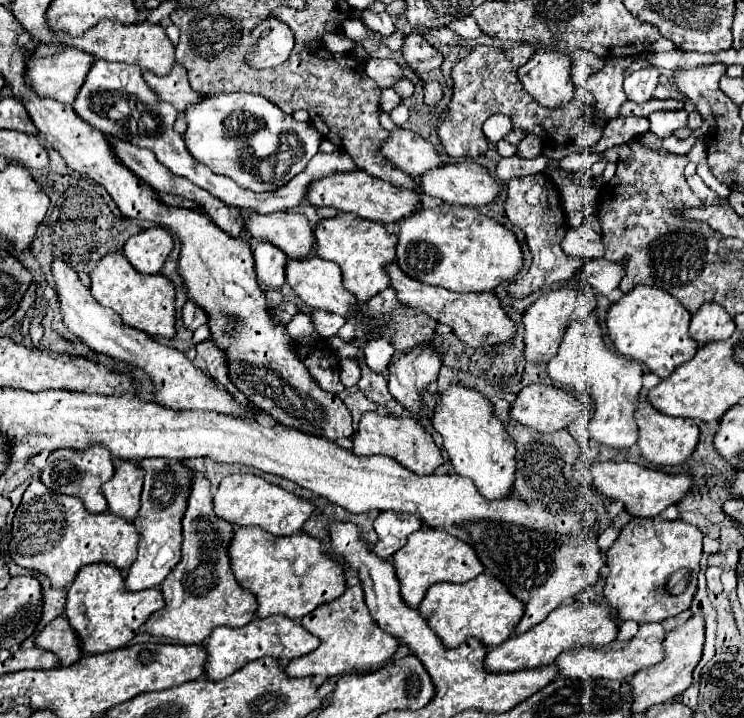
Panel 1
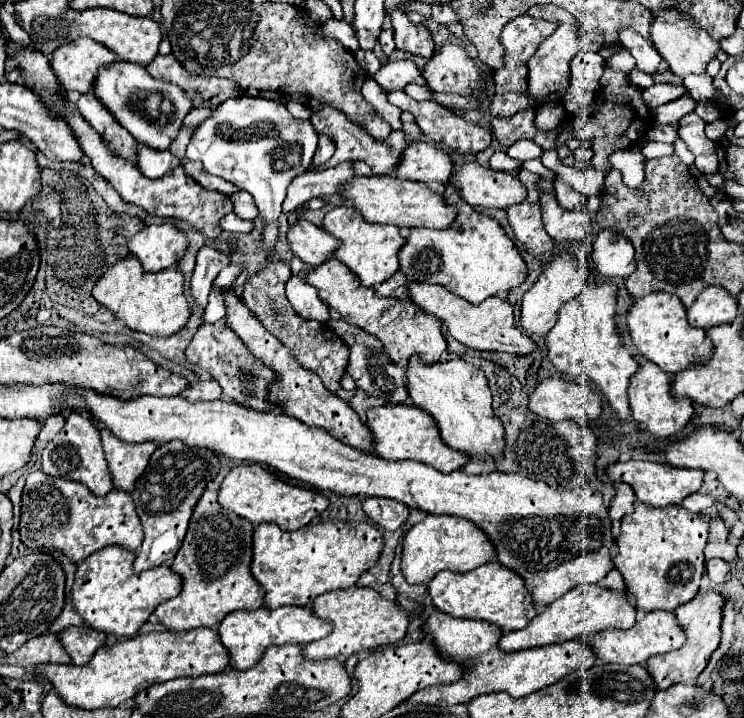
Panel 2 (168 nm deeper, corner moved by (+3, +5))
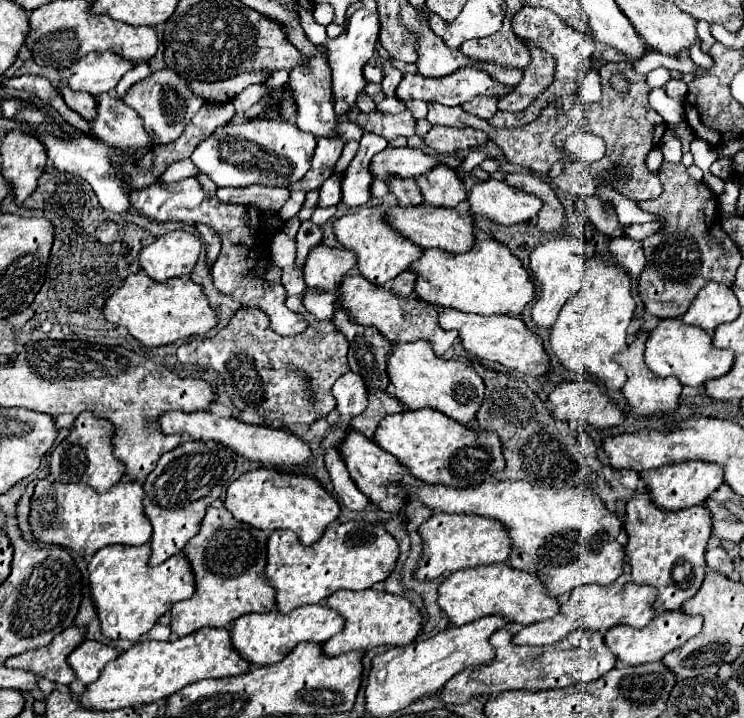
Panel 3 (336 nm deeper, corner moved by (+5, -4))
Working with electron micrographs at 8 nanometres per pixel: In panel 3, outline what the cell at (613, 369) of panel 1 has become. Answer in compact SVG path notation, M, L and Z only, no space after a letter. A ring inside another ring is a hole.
M589 258L585 260L585 268L581 290L561 308L551 328L551 348L567 370L591 374L607 392L613 392L627 380L615 356L627 348L627 326L633 318L635 302L629 290L629 276L619 266L609 266L601 258Z

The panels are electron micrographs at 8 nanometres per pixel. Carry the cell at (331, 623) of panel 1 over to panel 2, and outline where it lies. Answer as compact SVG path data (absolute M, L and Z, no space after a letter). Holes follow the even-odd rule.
M349 587L339 591L327 591L319 595L313 603L313 611L321 619L333 623L333 631L315 643L309 643L303 653L307 659L329 659L329 657L351 657L363 649L375 649L383 645L397 643L405 637L409 615L399 607L397 601L381 597L379 591L369 587Z

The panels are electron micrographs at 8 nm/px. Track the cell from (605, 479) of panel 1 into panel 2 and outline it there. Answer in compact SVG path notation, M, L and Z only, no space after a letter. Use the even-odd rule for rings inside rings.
M631 459L627 463L609 465L607 475L613 481L621 479L623 483L629 483L641 503L651 505L651 507L667 507L667 505L681 503L691 493L697 493L703 485L705 471L701 471L701 469L681 469L681 467L673 467L673 465L667 465L667 463Z

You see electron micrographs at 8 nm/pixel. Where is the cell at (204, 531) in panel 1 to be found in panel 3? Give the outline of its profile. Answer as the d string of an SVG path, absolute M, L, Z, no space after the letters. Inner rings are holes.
M209 506L199 532L187 542L185 558L191 564L197 592L171 608L171 632L187 636L199 628L229 628L239 616L275 608L275 592L265 582L267 532L233 518L225 506Z

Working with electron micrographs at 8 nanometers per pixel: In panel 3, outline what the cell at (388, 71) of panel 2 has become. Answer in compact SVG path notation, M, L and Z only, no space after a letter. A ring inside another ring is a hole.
M459 68L457 72L449 74L449 76L443 76L443 78L423 78L419 74L405 74L403 80L399 82L395 94L399 100L403 102L409 102L409 100L425 100L425 102L441 102L445 106L459 106L467 100L471 100L473 96L503 96L505 92L509 92L507 86L503 84L497 84L495 80L491 80L485 72L479 72L475 68Z

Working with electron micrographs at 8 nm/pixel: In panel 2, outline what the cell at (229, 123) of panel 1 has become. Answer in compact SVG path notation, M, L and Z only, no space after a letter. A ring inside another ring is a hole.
M239 95L221 103L219 109L197 127L187 147L187 159L201 161L207 173L223 177L255 197L259 217L267 223L263 245L273 253L279 233L277 217L281 215L285 189L295 175L309 169L315 149L317 133L309 121L295 119L281 103Z

